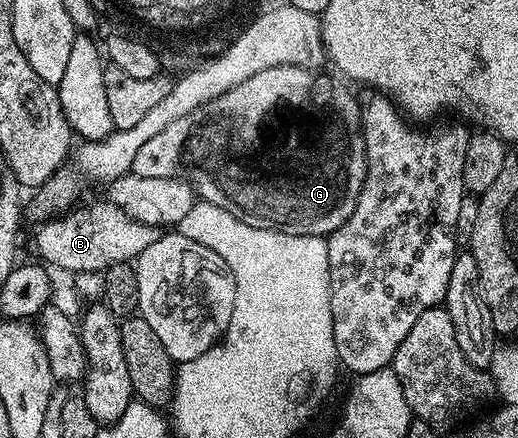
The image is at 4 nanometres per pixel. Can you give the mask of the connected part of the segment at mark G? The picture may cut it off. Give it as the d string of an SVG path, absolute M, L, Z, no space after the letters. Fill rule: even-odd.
M281 65L280 67L268 67L260 71L260 75L252 75L252 79L244 79L236 87L224 91L218 99L212 99L192 115L184 115L184 119L176 119L176 123L168 123L164 131L157 133L153 139L148 139L140 151L136 151L134 168L136 175L144 179L172 179L180 177L183 181L189 181L194 187L195 194L201 200L212 203L216 207L224 207L236 219L248 223L248 227L260 227L261 229L275 229L288 235L312 235L313 237L329 237L331 233L342 226L352 215L352 211L358 202L358 196L362 190L362 184L366 178L366 148L362 138L362 123L360 120L359 102L354 102L354 97L341 85L341 80L333 81L328 74L323 71L305 69L295 65Z

